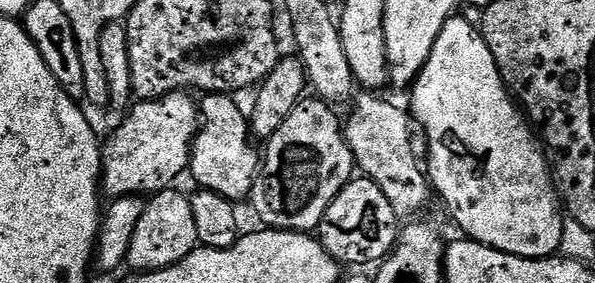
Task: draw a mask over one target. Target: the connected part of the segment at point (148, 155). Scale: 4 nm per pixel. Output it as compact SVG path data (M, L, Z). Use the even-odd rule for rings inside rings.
M182 92L155 102L138 101L138 106L134 105L124 115L121 127L109 139L104 139L101 185L110 199L159 194L170 189L173 181L188 171L193 140L199 129L199 106L189 98L192 97Z

